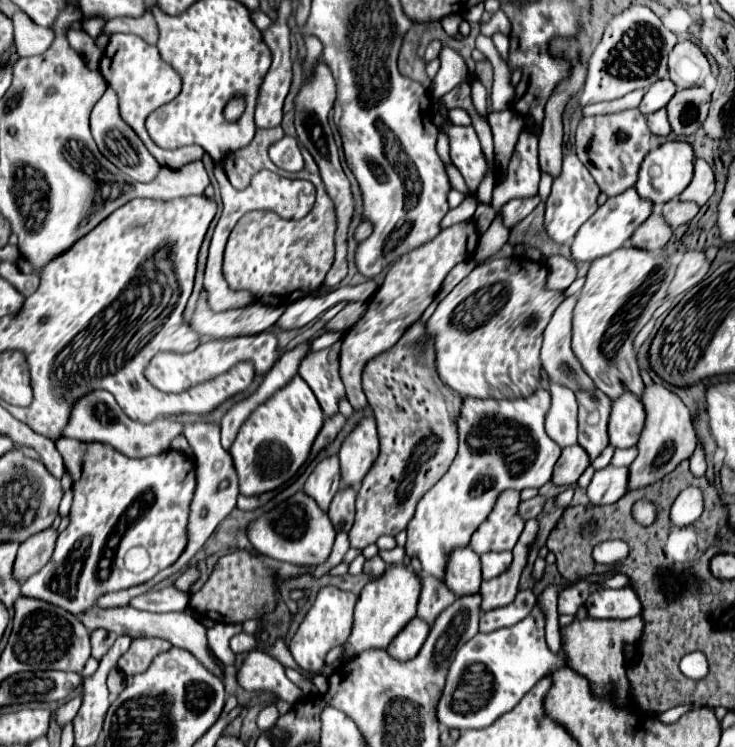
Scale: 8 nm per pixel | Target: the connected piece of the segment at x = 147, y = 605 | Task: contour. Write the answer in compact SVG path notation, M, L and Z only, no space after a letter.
M165 587L159 591L149 591L131 601L131 607L151 611L151 613L169 613L169 611L185 611L189 607L189 593L177 587Z

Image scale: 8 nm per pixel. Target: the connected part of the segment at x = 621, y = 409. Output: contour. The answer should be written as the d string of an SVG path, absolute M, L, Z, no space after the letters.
M621 395L613 401L609 415L609 445L615 449L635 447L635 439L643 427L643 405L635 399L635 395Z

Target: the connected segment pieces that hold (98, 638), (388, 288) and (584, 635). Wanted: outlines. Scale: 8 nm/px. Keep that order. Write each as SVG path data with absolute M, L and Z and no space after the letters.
M95 629L91 631L91 645L93 645L93 657L99 661L109 649L111 645L115 643L117 635L111 633L111 631L105 631L105 629Z
M471 221L451 225L439 233L433 243L427 243L425 247L415 249L413 253L405 253L397 263L393 263L385 275L383 285L377 289L377 293L367 301L367 311L365 315L345 333L343 345L341 345L341 355L339 355L339 375L347 391L347 399L353 405L355 411L361 411L367 407L367 397L361 387L361 373L367 361L373 357L389 351L401 335L419 321L423 311L431 305L433 297L437 295L443 279L447 273L461 261L467 261L473 253L475 247L467 247L469 243L469 231L467 227Z
M583 619L573 621L569 627L561 629L563 649L567 651L567 659L571 659L571 669L587 677L593 685L593 691L599 695L615 687L617 701L627 703L631 699L631 687L623 666L623 649L625 645L635 645L641 641L645 631L645 619L625 619L625 621L607 621L607 619Z

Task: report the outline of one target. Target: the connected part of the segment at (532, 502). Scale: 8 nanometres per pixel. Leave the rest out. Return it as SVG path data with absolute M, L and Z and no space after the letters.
M537 495L537 497L529 499L529 501L521 501L521 503L519 503L519 515L521 515L521 519L523 519L523 521L533 519L533 517L541 511L543 503L545 503L545 499L543 499L541 495Z

